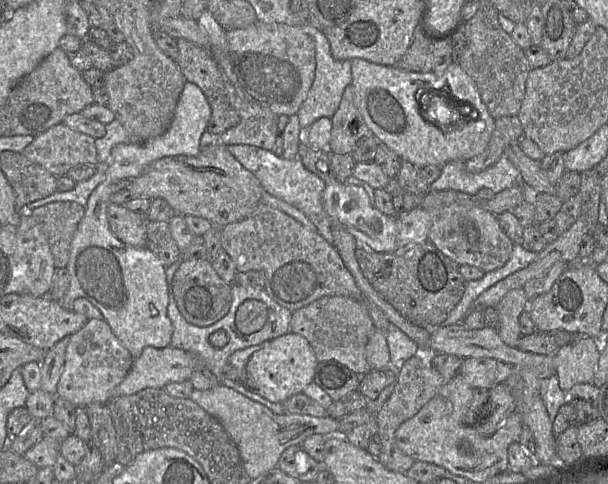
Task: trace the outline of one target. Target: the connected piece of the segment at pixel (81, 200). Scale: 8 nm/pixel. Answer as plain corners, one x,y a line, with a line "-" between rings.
97,165
95,173
87,180
76,182
72,190
65,192
55,191
47,197
30,202
23,207
23,213
31,213
37,207
56,201
73,201
85,207
90,194
103,179
104,165

